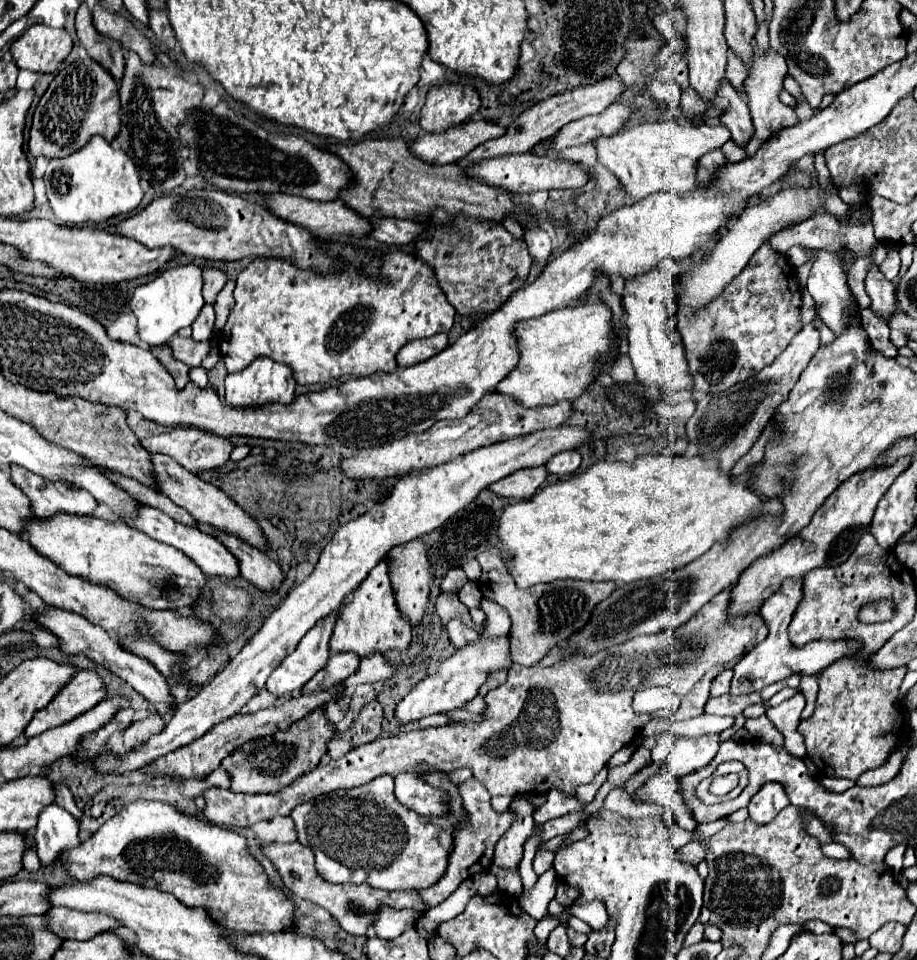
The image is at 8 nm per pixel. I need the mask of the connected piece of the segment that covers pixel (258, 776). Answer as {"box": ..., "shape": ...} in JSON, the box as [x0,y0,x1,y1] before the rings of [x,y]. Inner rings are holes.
{"box":[221,708,335,794],"shape":[[[317,708],[315,712],[301,718],[285,732],[277,732],[273,736],[243,744],[239,750],[227,756],[221,762],[221,766],[231,774],[233,792],[247,792],[247,794],[277,792],[289,786],[297,776],[313,770],[319,764],[321,756],[327,752],[327,744],[333,740],[333,736],[335,736],[335,724],[327,720],[323,708]]]}

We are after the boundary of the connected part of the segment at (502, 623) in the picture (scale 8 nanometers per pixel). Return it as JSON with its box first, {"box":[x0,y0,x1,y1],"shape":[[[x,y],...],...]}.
{"box":[481,600,511,638],"shape":[[[481,600],[481,610],[487,616],[487,628],[481,632],[483,638],[497,638],[497,636],[505,636],[511,628],[511,620],[509,614],[499,606],[493,604],[493,600]]]}

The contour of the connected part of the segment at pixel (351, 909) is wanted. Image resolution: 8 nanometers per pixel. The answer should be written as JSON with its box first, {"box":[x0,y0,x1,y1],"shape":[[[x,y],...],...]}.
{"box":[263,842,429,936],"shape":[[[291,842],[291,844],[265,844],[263,852],[271,858],[271,862],[277,866],[283,884],[287,890],[291,890],[295,896],[309,900],[321,908],[325,908],[331,916],[335,916],[339,920],[339,924],[343,926],[343,930],[347,930],[349,934],[355,936],[365,936],[367,928],[373,926],[377,912],[381,910],[381,906],[391,906],[395,910],[415,910],[419,914],[425,914],[429,908],[421,908],[421,896],[417,896],[417,890],[405,890],[405,892],[387,892],[387,890],[377,890],[371,888],[367,884],[331,884],[327,880],[323,880],[315,868],[315,856],[313,852],[299,844],[299,842]]]}

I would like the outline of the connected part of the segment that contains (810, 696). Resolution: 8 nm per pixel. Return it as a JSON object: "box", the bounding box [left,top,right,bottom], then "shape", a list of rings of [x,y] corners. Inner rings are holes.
{"box":[800,675,819,720],"shape":[[[802,675],[800,689],[806,698],[806,707],[801,713],[801,720],[808,719],[814,712],[816,696],[819,690],[816,675]]]}

